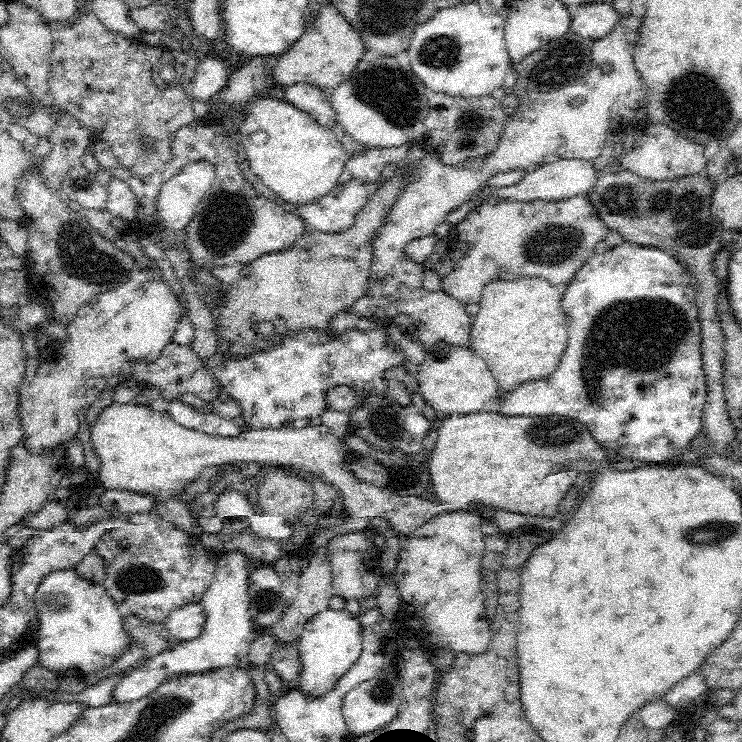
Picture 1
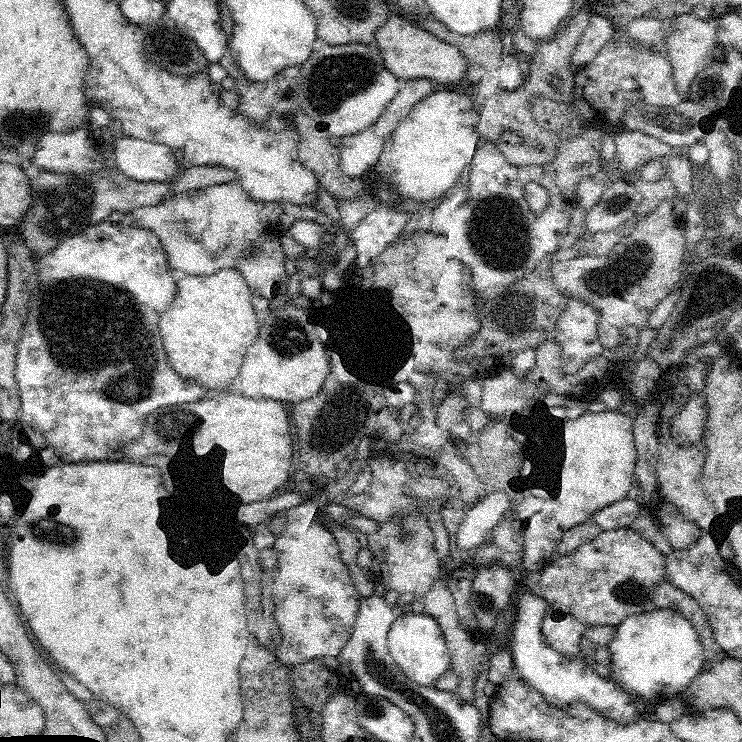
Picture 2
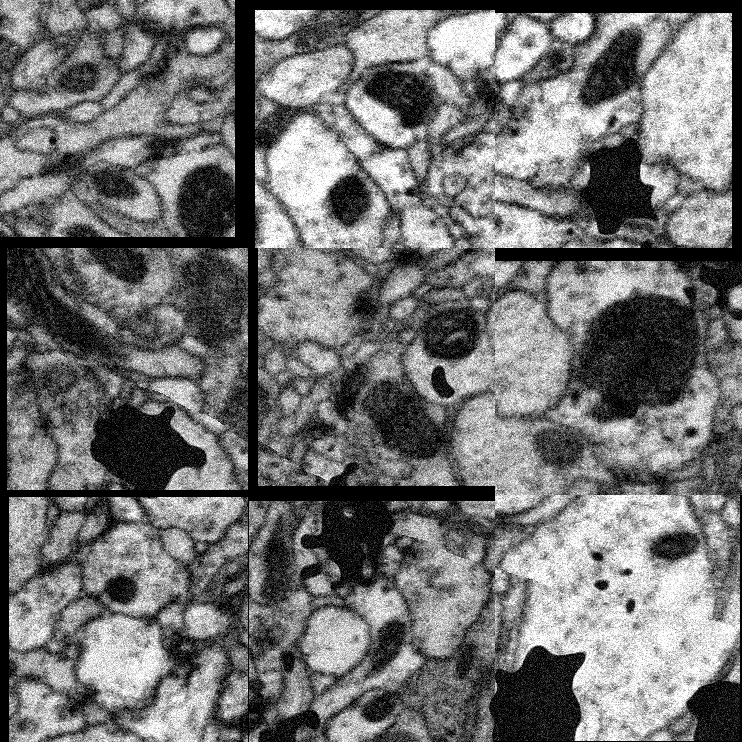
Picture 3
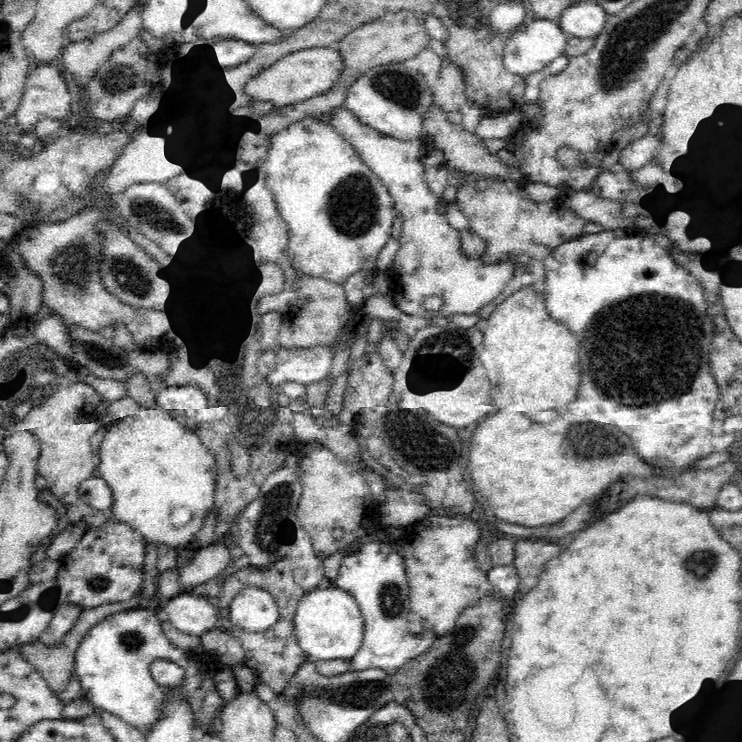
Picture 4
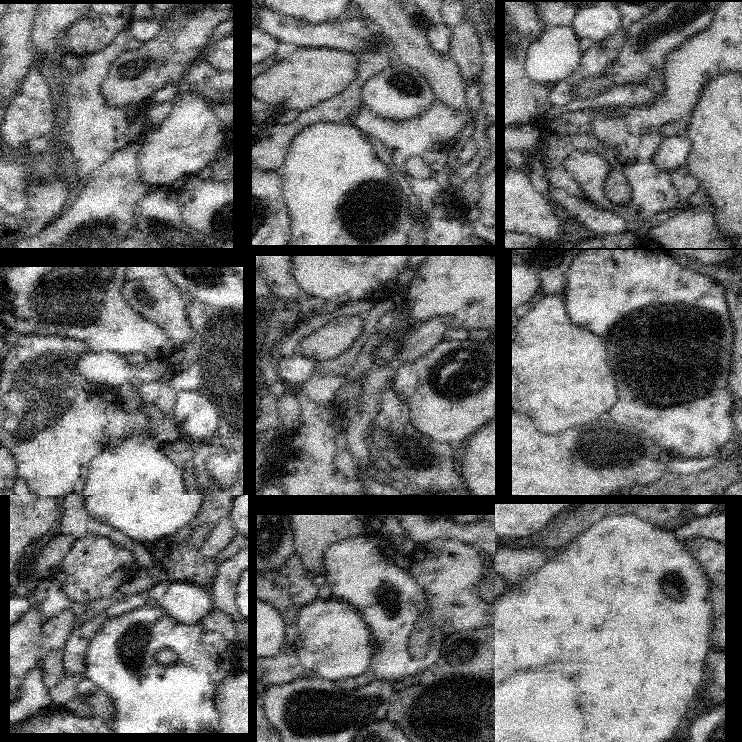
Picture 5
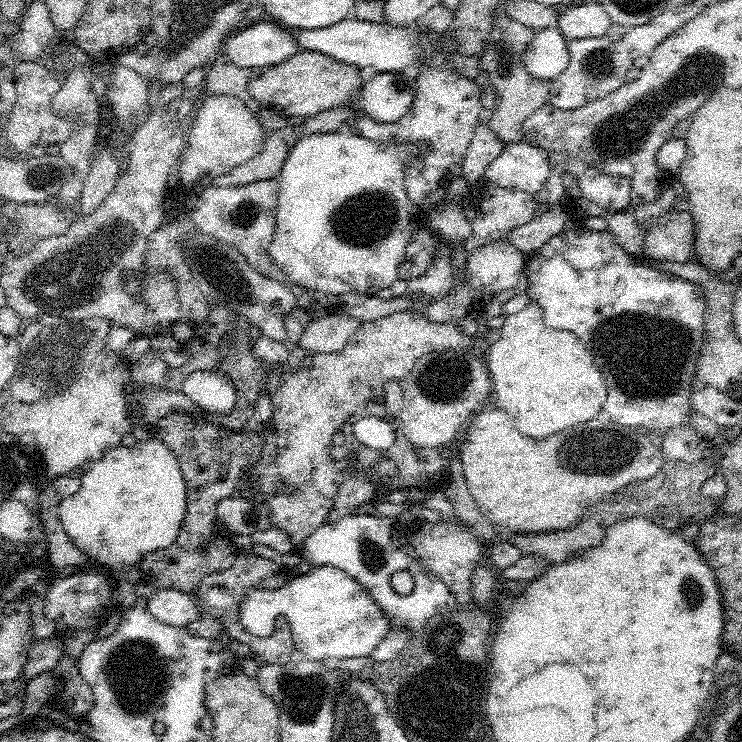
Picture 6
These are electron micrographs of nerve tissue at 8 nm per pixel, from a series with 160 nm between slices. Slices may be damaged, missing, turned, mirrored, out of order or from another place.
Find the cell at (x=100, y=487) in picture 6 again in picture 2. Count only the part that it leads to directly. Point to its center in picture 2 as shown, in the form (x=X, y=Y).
(x=587, y=465)

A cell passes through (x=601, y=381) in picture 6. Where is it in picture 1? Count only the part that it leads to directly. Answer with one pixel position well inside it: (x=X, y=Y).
(x=521, y=332)

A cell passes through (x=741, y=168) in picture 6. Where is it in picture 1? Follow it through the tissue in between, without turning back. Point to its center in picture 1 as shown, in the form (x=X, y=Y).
(x=696, y=44)

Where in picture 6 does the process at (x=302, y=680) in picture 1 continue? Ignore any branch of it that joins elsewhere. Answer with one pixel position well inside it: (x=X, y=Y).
(x=331, y=615)

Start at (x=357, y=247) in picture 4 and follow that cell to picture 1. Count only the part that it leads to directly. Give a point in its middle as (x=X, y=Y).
(x=301, y=162)

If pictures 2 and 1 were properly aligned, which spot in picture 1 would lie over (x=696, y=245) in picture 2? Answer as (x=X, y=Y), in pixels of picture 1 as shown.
(x=24, y=235)

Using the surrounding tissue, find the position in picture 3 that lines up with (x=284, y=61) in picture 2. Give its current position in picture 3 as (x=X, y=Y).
(x=453, y=77)

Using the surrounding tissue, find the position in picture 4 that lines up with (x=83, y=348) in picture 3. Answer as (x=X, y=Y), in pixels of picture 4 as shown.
(x=82, y=359)

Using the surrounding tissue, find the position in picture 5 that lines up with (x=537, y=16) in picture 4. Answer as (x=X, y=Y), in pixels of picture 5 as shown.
(x=557, y=17)

